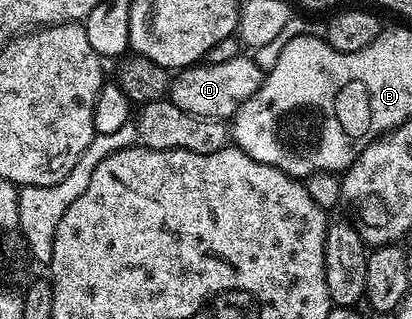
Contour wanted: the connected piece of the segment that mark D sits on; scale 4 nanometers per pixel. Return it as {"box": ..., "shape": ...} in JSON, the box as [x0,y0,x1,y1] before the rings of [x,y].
{"box":[168,54,264,121],"shape":[[[239,54],[228,62],[209,64],[199,62],[189,68],[183,68],[171,79],[168,99],[180,110],[205,120],[229,121],[238,113],[238,107],[256,90],[260,90],[264,71],[249,55]]]}

